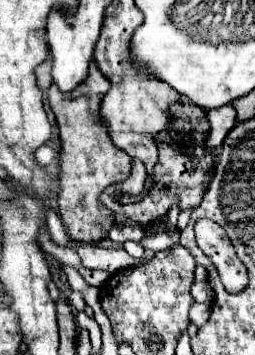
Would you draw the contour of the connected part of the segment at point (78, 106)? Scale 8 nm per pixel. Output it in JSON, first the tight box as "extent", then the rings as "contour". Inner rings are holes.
{"extent":[49,62,131,246],"contour":[[[91,62],[89,78],[81,82],[73,92],[63,94],[53,84],[49,88],[49,104],[57,118],[61,138],[59,216],[73,246],[105,242],[109,238],[109,228],[115,224],[113,212],[99,202],[99,196],[109,184],[123,182],[131,174],[131,158],[113,146],[109,134],[105,132],[105,126],[99,120],[99,104],[107,90],[109,80],[97,70],[95,62]]]}

